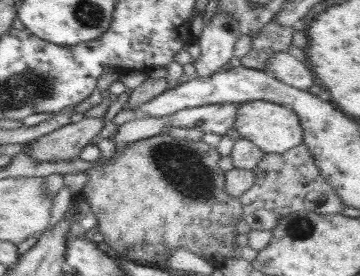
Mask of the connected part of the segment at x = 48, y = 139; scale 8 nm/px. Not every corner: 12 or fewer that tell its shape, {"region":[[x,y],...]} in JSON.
{"region":[[105,117],[70,123],[27,143],[37,161],[78,158]]}

